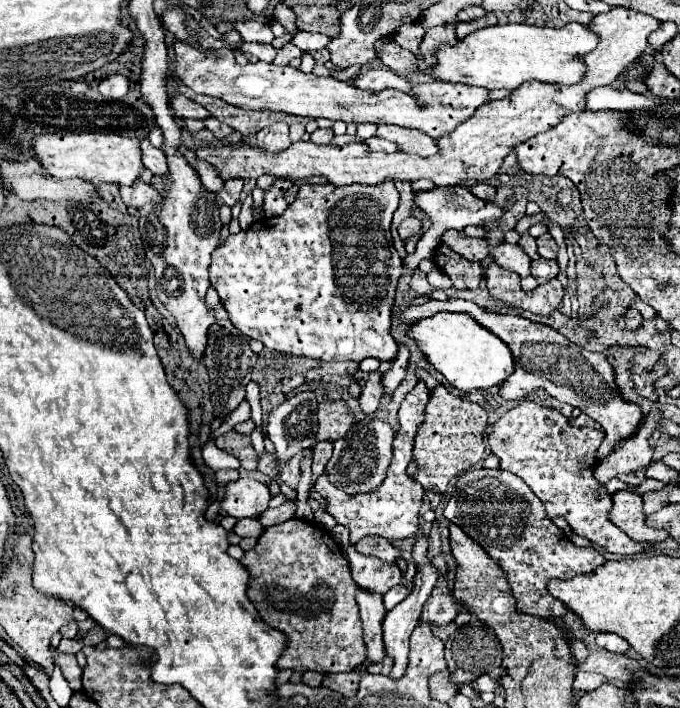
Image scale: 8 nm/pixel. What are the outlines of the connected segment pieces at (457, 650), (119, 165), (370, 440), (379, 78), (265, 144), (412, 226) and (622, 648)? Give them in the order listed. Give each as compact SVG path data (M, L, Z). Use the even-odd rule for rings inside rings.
M473 619L471 623L459 627L445 643L445 659L447 659L447 671L449 679L453 683L471 683L477 677L497 671L503 661L503 649L499 647L499 639L495 637L493 629L483 625L481 621Z
M82 131L81 133L67 132L65 134L47 133L33 139L33 151L47 175L57 179L79 177L91 185L99 183L117 183L131 185L139 179L143 171L141 163L141 139L127 139L109 131Z
M361 419L355 421L345 437L333 441L333 455L325 467L329 481L339 485L345 493L369 493L383 481L383 473L391 461L391 443L395 431L383 419Z
M363 69L355 79L353 79L353 85L357 89L363 89L363 91L373 91L373 93L379 93L379 91L385 91L385 89L397 89L397 91L403 91L407 95L413 95L413 87L411 83L389 71L389 69Z
M273 123L269 127L263 127L257 135L255 135L257 147L263 151L283 151L291 145L289 141L289 125L287 123Z
M407 217L401 225L399 225L399 237L403 239L403 241L407 241L409 237L413 237L413 235L417 235L417 231L419 231L419 219L415 219L415 217Z
M599 633L597 635L597 645L611 651L611 653L621 653L621 655L625 655L629 651L627 641L621 639L619 635L613 635L613 633Z

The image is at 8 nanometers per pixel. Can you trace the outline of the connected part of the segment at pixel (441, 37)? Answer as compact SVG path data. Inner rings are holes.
M453 23L437 25L437 27L425 31L425 37L423 37L421 45L419 45L419 49L421 49L421 65L435 65L433 53L443 43L447 43L447 45L455 45L457 43L455 25Z

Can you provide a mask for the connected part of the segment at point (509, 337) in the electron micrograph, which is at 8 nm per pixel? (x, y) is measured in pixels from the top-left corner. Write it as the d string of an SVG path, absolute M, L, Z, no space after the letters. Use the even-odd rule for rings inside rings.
M429 299L423 305L407 305L407 307L393 309L393 317L397 323L415 323L415 321L435 315L439 311L453 311L453 313L463 311L463 313L471 315L481 327L489 329L495 337L499 337L511 349L515 371L499 385L499 395L503 399L519 401L537 389L545 389L557 401L565 401L573 407L579 407L591 419L601 423L601 427L605 431L605 441L601 443L601 449L597 451L597 461L601 461L603 457L607 457L611 453L613 443L627 439L637 431L637 425L641 421L641 407L635 403L625 403L621 399L619 389L615 385L613 367L609 365L609 361L605 359L603 353L585 351L547 325L527 321L513 313L507 313L507 315L491 313L491 311L485 311L479 305L465 301L465 299L447 299L447 301Z

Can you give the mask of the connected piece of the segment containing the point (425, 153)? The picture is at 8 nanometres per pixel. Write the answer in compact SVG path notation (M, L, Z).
M379 125L375 131L377 137L389 139L399 145L399 151L415 153L421 157L431 157L435 153L435 139L419 133L417 129L399 129L397 125Z

